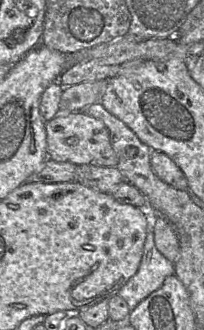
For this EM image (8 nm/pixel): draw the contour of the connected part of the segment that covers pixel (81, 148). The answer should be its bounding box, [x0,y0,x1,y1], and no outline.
[45,112,112,165]

